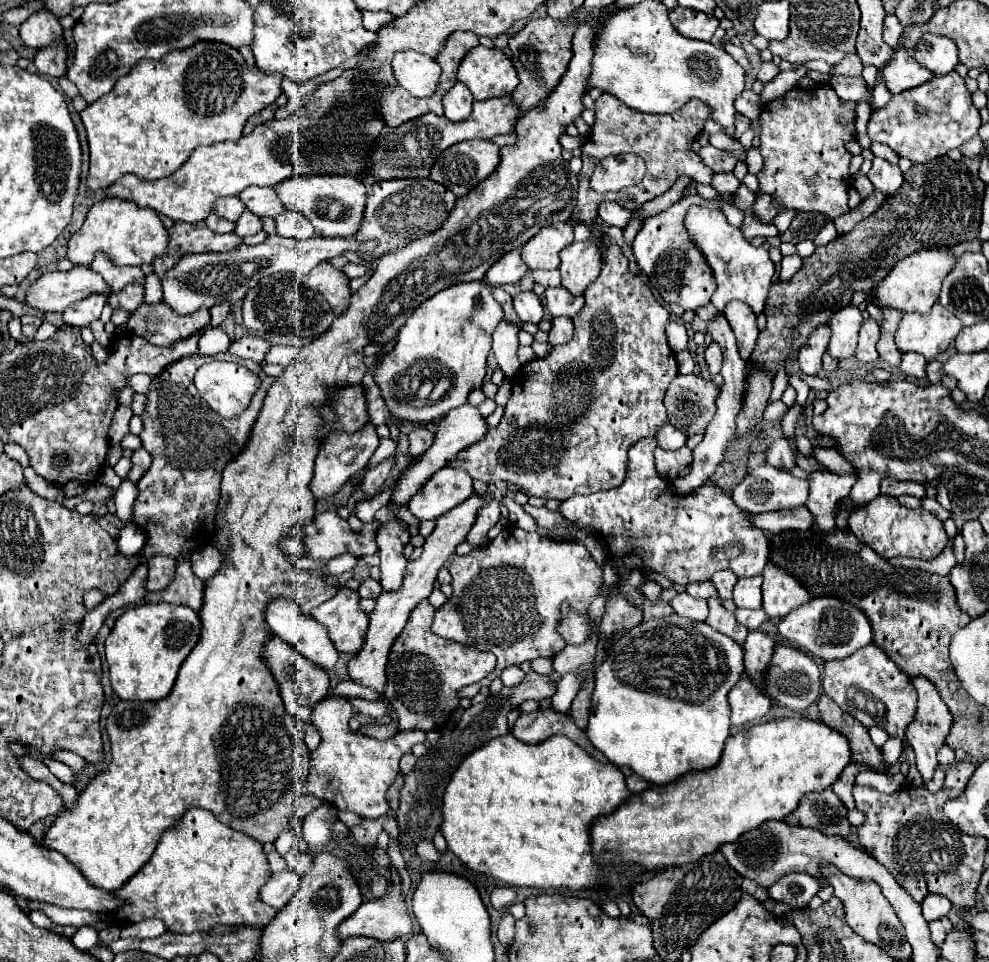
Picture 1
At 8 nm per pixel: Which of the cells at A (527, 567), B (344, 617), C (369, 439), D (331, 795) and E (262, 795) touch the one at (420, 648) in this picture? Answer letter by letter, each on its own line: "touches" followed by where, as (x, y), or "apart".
A: touches (462, 643)
B: apart
C: apart
D: touches (413, 729)
E: apart

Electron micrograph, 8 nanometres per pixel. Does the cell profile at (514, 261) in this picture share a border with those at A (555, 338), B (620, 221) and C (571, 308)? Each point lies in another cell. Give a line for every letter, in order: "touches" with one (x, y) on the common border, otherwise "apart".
A: apart
B: apart
C: apart

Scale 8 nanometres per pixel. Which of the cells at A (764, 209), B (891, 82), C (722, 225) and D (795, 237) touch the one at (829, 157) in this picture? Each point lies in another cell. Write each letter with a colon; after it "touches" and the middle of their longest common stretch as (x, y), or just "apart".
A: touches (770, 198)
B: apart
C: apart
D: touches (815, 213)

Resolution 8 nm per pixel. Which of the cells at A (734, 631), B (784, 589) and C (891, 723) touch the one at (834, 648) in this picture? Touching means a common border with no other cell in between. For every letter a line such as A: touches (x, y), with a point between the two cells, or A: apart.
A: apart
B: touches (795, 608)
C: touches (848, 655)

